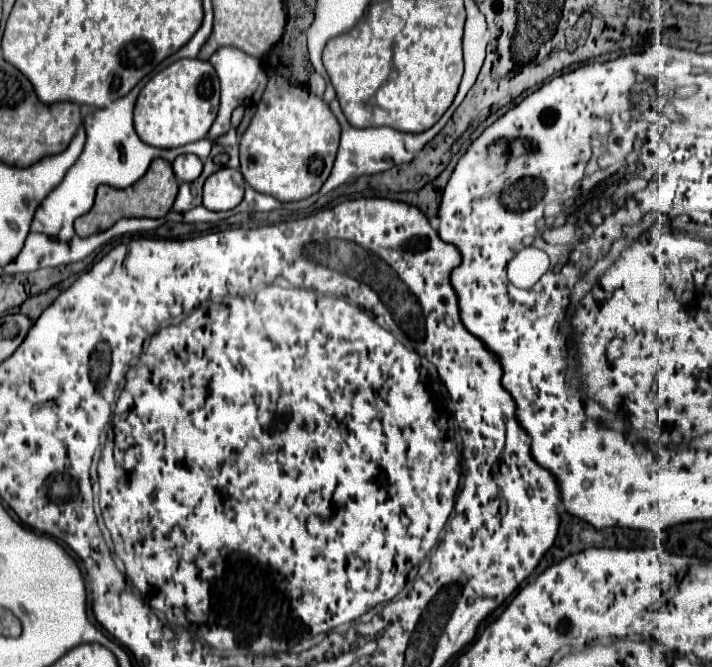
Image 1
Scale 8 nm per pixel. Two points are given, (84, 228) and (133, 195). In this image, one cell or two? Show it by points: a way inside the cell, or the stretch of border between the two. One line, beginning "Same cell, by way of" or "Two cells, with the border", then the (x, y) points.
Same cell, by way of (107, 209)

